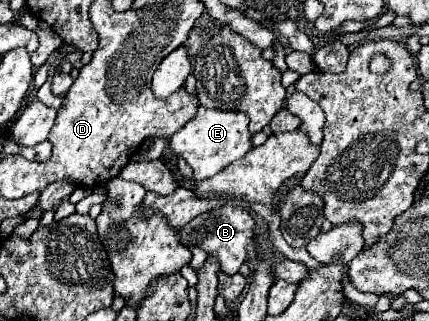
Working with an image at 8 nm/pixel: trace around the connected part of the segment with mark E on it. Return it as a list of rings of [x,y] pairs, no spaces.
[[[198,107],[198,113],[188,121],[180,131],[170,137],[170,151],[176,157],[182,157],[196,173],[196,179],[208,179],[226,169],[230,163],[242,159],[250,151],[250,133],[248,121],[242,113],[226,113],[216,109]]]

